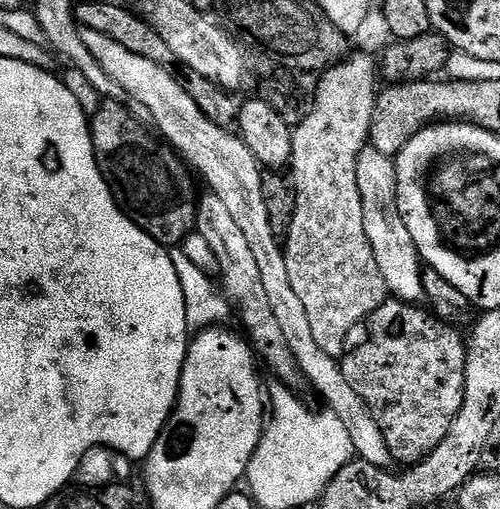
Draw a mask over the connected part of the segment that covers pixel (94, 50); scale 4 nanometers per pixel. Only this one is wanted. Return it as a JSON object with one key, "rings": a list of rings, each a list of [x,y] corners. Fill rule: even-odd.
{"rings":[[[88,28],[82,29],[81,34],[86,48],[101,64],[106,76],[113,78],[123,88],[124,95],[129,98],[131,96],[151,114],[162,134],[160,137],[183,157],[189,168],[201,178],[203,176],[212,195],[220,198],[231,212],[232,219],[236,221],[240,231],[243,231],[252,249],[253,258],[260,267],[265,295],[269,297],[269,306],[273,306],[273,314],[281,325],[281,334],[285,334],[285,342],[295,358],[295,364],[298,365],[302,377],[315,386],[320,398],[327,403],[324,404],[326,411],[337,414],[337,418],[341,418],[341,426],[349,430],[349,442],[353,442],[355,447],[354,455],[378,468],[390,469],[393,457],[385,442],[385,434],[381,434],[381,426],[373,422],[361,394],[357,394],[357,390],[353,390],[353,386],[345,382],[342,363],[336,357],[325,354],[321,346],[317,346],[317,338],[309,326],[309,314],[305,314],[305,305],[301,303],[300,296],[294,292],[293,285],[289,282],[285,250],[269,224],[269,214],[262,197],[263,170],[253,158],[252,151],[234,131],[219,127],[211,119],[205,118],[197,102],[193,101],[183,84],[171,72],[149,58],[142,58],[141,55],[126,50],[125,46],[114,42],[108,35]]]}

